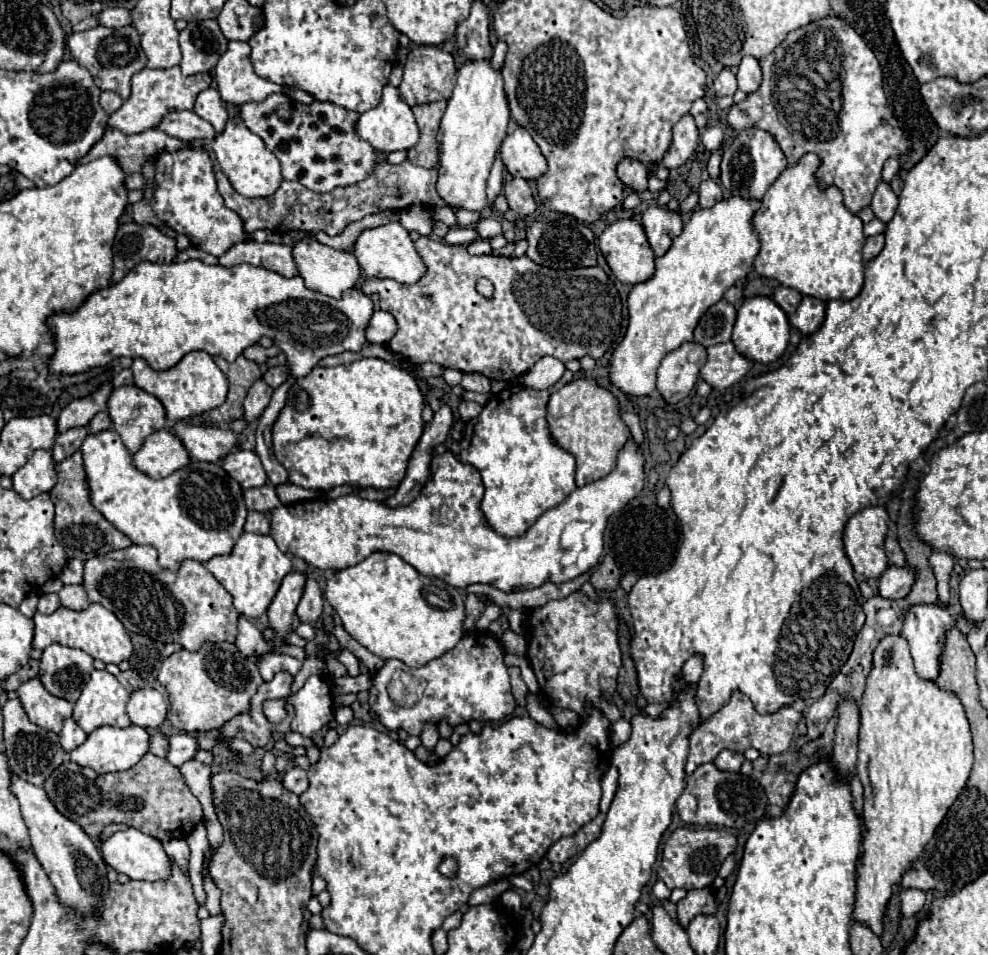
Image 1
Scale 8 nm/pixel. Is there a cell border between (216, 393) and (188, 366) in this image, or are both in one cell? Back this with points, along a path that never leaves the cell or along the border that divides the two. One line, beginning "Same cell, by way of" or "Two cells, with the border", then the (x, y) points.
Same cell, by way of (213, 370)

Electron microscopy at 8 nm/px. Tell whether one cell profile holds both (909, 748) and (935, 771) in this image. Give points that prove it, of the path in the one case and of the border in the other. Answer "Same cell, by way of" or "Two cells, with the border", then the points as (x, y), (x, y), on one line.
Same cell, by way of (924, 769)

